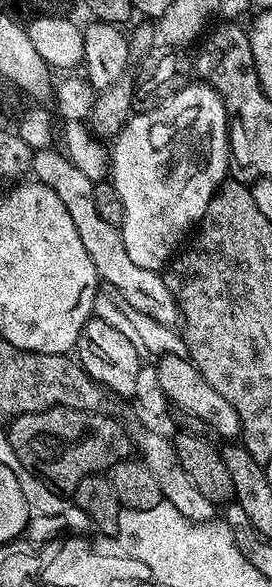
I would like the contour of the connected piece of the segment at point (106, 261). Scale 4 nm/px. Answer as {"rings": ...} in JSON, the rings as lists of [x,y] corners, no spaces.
{"rings":[[[54,148],[34,149],[31,154],[31,174],[36,181],[42,182],[59,200],[63,200],[63,208],[67,208],[75,232],[79,232],[79,240],[83,240],[83,248],[87,248],[87,256],[91,256],[91,264],[95,264],[98,279],[117,289],[117,294],[130,306],[130,311],[145,313],[159,324],[168,328],[178,325],[179,315],[177,302],[173,293],[167,288],[164,277],[156,270],[139,268],[134,264],[131,256],[127,256],[127,248],[123,248],[123,240],[118,227],[107,224],[99,211],[95,209],[95,196],[93,195],[94,181],[83,176],[83,173],[72,163],[68,155],[60,149]]]}

